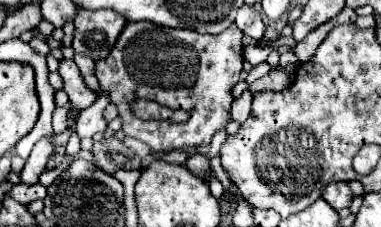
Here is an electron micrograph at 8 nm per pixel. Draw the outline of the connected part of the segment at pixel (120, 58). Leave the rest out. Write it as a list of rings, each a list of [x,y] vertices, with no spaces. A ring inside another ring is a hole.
[[[128,22],[116,40],[114,48],[104,60],[96,62],[96,78],[104,90],[110,94],[110,102],[118,106],[122,116],[122,130],[126,136],[138,138],[148,144],[154,152],[170,152],[188,146],[208,146],[212,136],[228,124],[228,112],[234,102],[232,86],[240,80],[242,72],[242,30],[236,24],[226,28],[220,34],[200,34],[186,28],[166,28],[152,22]],[[134,98],[148,98],[172,110],[186,110],[190,112],[190,119],[186,123],[172,123],[160,120],[142,120],[134,116],[130,110],[130,102]]]

